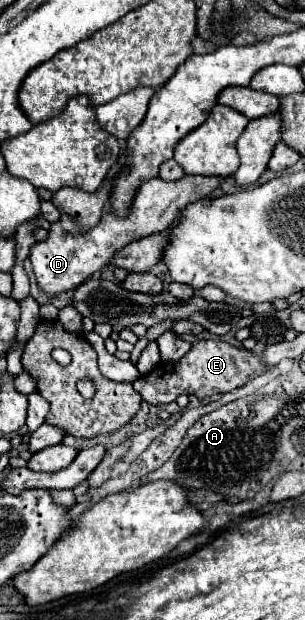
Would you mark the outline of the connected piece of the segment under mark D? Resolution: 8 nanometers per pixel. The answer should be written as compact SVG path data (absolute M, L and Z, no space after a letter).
M185 175L179 181L163 181L161 177L153 177L143 181L133 197L133 203L125 217L115 215L113 211L105 211L101 221L93 229L83 229L71 217L63 215L59 223L53 223L49 229L49 239L45 243L35 243L31 247L31 265L37 279L37 285L43 293L55 297L67 291L75 291L83 281L87 281L93 273L101 271L109 263L113 263L115 253L127 247L129 243L165 231L175 219L179 219L183 207L205 199L213 189L217 189L223 179L215 177L191 177Z

